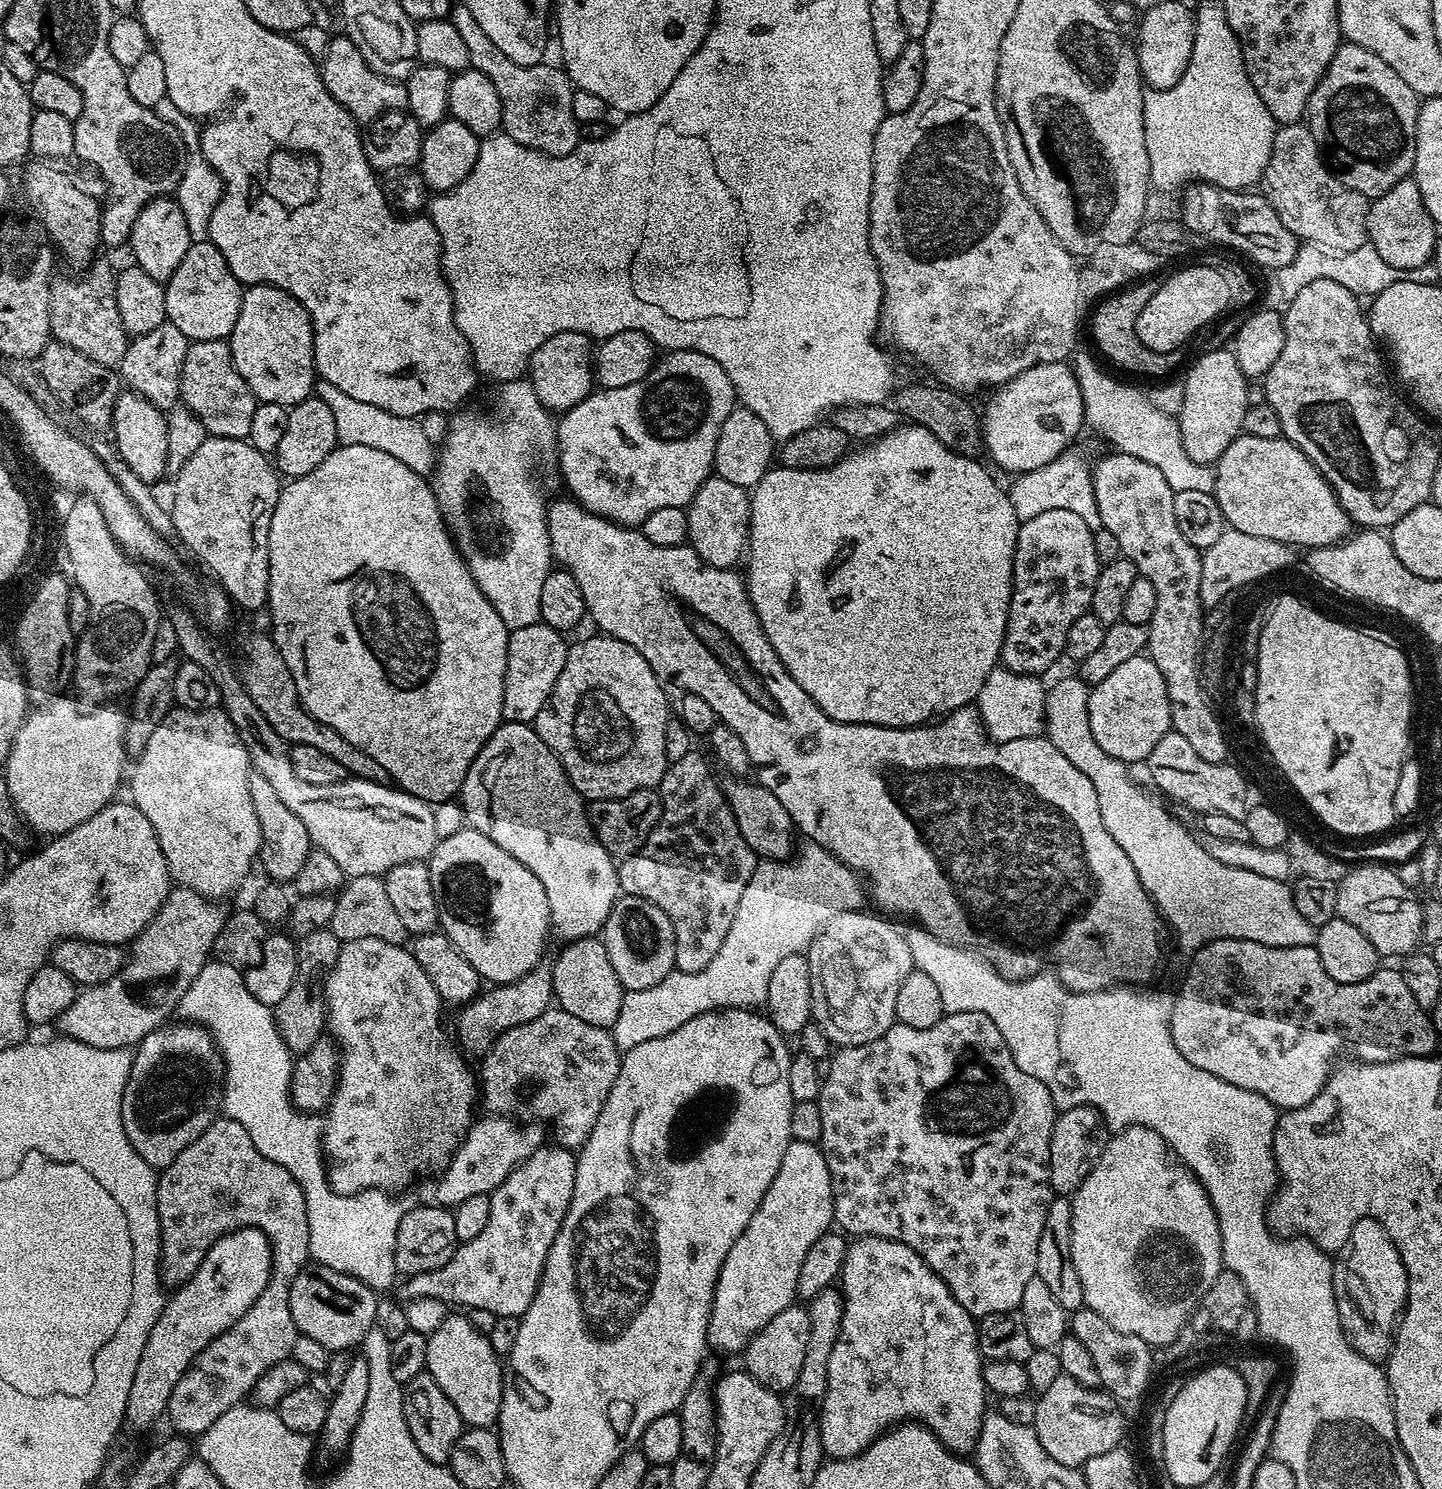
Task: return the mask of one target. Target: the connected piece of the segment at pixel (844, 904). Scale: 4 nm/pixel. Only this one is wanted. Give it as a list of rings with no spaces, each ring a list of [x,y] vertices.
[[[808,842],[805,845],[800,857],[798,852],[795,858],[787,860],[764,858],[757,863],[746,890],[742,890],[742,902],[738,902],[738,914],[734,914],[730,934],[726,934],[726,942],[722,942],[722,947],[718,949],[718,954],[714,954],[714,959],[710,961],[710,966],[706,966],[706,970],[697,972],[673,970],[662,979],[660,985],[637,992],[625,991],[617,1021],[610,1029],[619,1048],[627,1050],[650,1038],[662,1038],[678,1030],[678,1026],[690,1022],[690,1018],[698,1018],[698,1014],[719,1012],[722,1008],[756,1010],[767,1005],[770,977],[774,975],[774,970],[780,965],[782,958],[801,955],[812,945],[812,940],[820,933],[822,926],[830,922],[830,918],[843,912],[859,912],[865,907],[866,888],[855,869],[844,864],[837,856],[833,856],[821,844]]]

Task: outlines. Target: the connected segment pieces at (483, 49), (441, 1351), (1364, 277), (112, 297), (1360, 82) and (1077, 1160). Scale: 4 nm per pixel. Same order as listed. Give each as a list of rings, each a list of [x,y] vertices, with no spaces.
[[[462,2],[453,5],[450,19],[458,28],[466,50],[469,51],[471,67],[486,74],[486,78],[494,82],[498,98],[502,98],[502,128],[506,135],[514,138],[514,142],[534,148],[537,152],[545,152],[548,156],[565,156],[575,150],[582,140],[582,126],[574,118],[574,85],[567,71],[560,66],[551,68],[548,62],[522,66],[506,58],[506,54],[498,50],[498,46],[482,29],[474,14],[471,14],[470,8]]]
[[[449,1314],[438,1330],[434,1330],[428,1336],[426,1371],[434,1378],[434,1382],[438,1382],[438,1386],[442,1386],[446,1398],[450,1398],[450,1402],[454,1402],[454,1410],[458,1410],[458,1414],[468,1428],[491,1429],[499,1421],[506,1368],[502,1363],[501,1357],[492,1348],[487,1335],[483,1331],[480,1333],[466,1317]]]
[[[1368,242],[1358,250],[1344,254],[1331,253],[1319,246],[1301,245],[1297,249],[1294,263],[1279,269],[1278,276],[1278,286],[1287,299],[1292,299],[1303,287],[1318,280],[1338,282],[1360,298],[1375,298],[1382,290],[1386,290],[1387,286],[1392,286],[1404,278],[1403,271],[1390,266],[1380,252]]]
[[[98,260],[91,265],[93,268],[89,272],[81,276],[64,276],[61,280],[52,280],[50,326],[55,339],[74,346],[107,368],[116,368],[126,354],[130,337],[122,326],[122,314],[118,314],[116,272],[106,261]]]
[[[1351,42],[1341,43],[1324,77],[1310,94],[1306,124],[1312,130],[1317,146],[1326,157],[1335,176],[1349,187],[1369,198],[1386,194],[1390,186],[1409,179],[1416,167],[1416,123],[1421,97],[1417,96],[1389,64],[1378,54]]]
[[[1083,1104],[1065,1108],[1057,1115],[1054,1130],[1050,1134],[1050,1182],[1056,1196],[1071,1197],[1082,1186],[1082,1182],[1094,1170],[1110,1139],[1110,1128],[1106,1118],[1097,1108]]]

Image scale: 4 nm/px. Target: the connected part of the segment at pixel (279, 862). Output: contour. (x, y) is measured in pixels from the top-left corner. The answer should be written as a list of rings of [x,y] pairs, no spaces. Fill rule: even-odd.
[[[249,771],[248,793],[254,806],[254,814],[258,814],[258,830],[260,831],[259,867],[264,867],[267,879],[272,882],[295,881],[302,862],[306,862],[312,843],[306,834],[306,826],[278,798],[278,793],[270,786],[267,778],[262,778],[260,772]]]

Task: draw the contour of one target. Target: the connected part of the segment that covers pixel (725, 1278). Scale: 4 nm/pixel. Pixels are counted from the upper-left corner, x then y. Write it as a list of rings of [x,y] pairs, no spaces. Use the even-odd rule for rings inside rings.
[[[792,1139],[786,1146],[786,1154],[782,1154],[782,1166],[778,1166],[778,1174],[774,1174],[770,1190],[766,1190],[754,1218],[750,1218],[750,1226],[746,1226],[730,1254],[726,1254],[726,1262],[716,1279],[712,1312],[708,1316],[708,1343],[713,1349],[743,1353],[774,1314],[782,1314],[782,1310],[793,1307],[797,1299],[798,1272],[806,1258],[806,1250],[810,1250],[810,1246],[814,1246],[814,1242],[818,1242],[821,1234],[829,1231],[833,1224],[832,1179],[820,1145]]]

